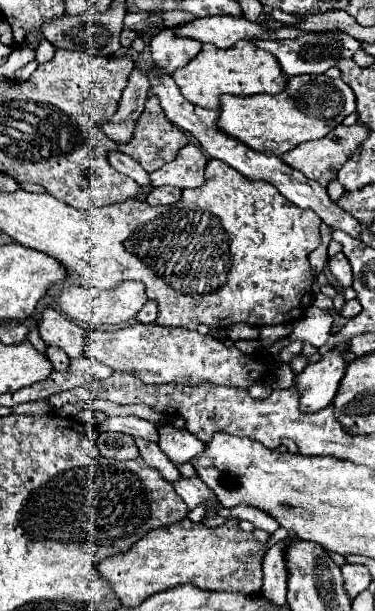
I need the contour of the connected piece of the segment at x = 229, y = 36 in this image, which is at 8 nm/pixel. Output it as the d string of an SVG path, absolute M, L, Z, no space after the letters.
M234 16L196 18L190 24L178 26L178 34L200 40L200 42L210 42L218 48L230 48L238 40L278 38L278 30L266 30L260 24L254 24L246 18L234 18Z

